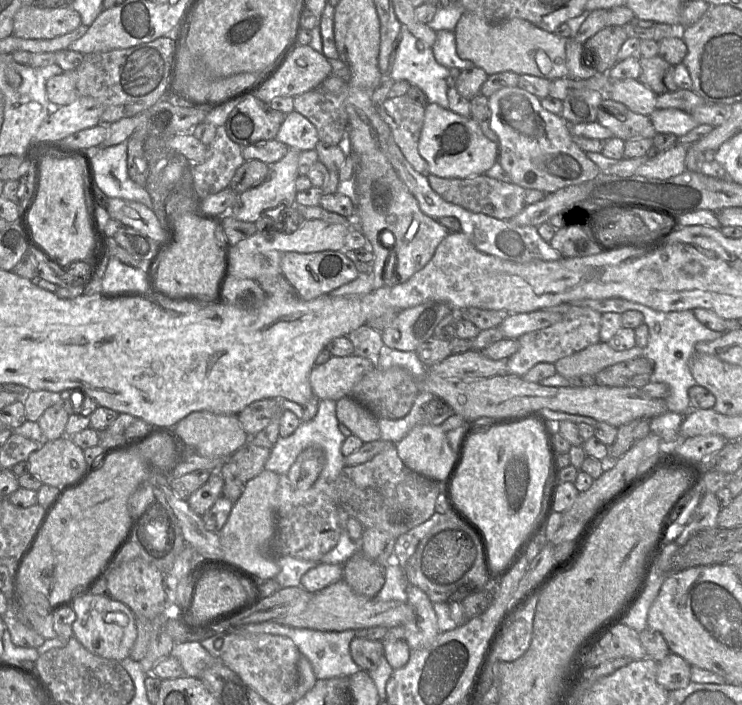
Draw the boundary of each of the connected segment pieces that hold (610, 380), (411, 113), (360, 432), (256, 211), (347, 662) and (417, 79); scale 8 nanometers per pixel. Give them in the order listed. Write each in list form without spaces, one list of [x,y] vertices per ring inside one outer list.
[[[642,356],[608,366],[594,378],[601,386],[641,388],[651,381],[653,370],[653,363]]]
[[[403,95],[387,98],[379,106],[379,114],[390,127],[393,139],[407,161],[418,173],[427,176],[430,173],[428,164],[418,152],[425,108]]]
[[[350,396],[336,401],[336,417],[340,424],[348,428],[363,442],[371,442],[381,438],[378,418]]]
[[[288,148],[287,154],[281,160],[268,164],[267,178],[258,186],[240,193],[236,204],[224,215],[255,223],[267,210],[294,207],[300,152],[302,151]]]
[[[266,621],[256,624],[247,624],[241,627],[234,627],[225,633],[216,634],[200,641],[202,647],[214,658],[220,658],[229,644],[239,638],[252,637],[262,634],[272,634],[287,637],[292,640],[300,655],[305,656],[310,661],[315,677],[318,680],[331,679],[340,676],[351,676],[361,671],[361,668],[353,661],[350,654],[350,642],[355,637],[355,630],[319,631],[306,628],[294,628],[280,624],[275,621]]]
[[[402,25],[391,78],[405,80],[423,90],[429,103],[449,109],[446,79],[449,69],[437,63],[431,47],[427,47]]]

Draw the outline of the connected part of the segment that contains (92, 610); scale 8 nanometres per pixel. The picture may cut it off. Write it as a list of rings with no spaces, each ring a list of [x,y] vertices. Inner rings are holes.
[[[89,593],[76,599],[72,609],[75,612],[73,636],[89,652],[119,662],[129,657],[137,638],[137,629],[135,615],[126,605],[112,598]]]

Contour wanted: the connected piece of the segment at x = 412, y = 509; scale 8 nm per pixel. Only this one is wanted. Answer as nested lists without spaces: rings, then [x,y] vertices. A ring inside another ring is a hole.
[[[395,445],[377,454],[368,462],[345,466],[335,482],[335,489],[336,506],[360,521],[364,528],[379,529],[398,537],[427,521],[435,513],[436,499],[439,494],[446,493],[446,482],[445,479],[429,479],[409,469],[399,457]]]

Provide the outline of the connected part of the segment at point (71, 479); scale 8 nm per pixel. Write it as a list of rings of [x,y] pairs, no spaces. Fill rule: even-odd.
[[[70,437],[46,441],[28,459],[29,472],[43,484],[65,488],[84,480],[91,469],[83,450]]]

